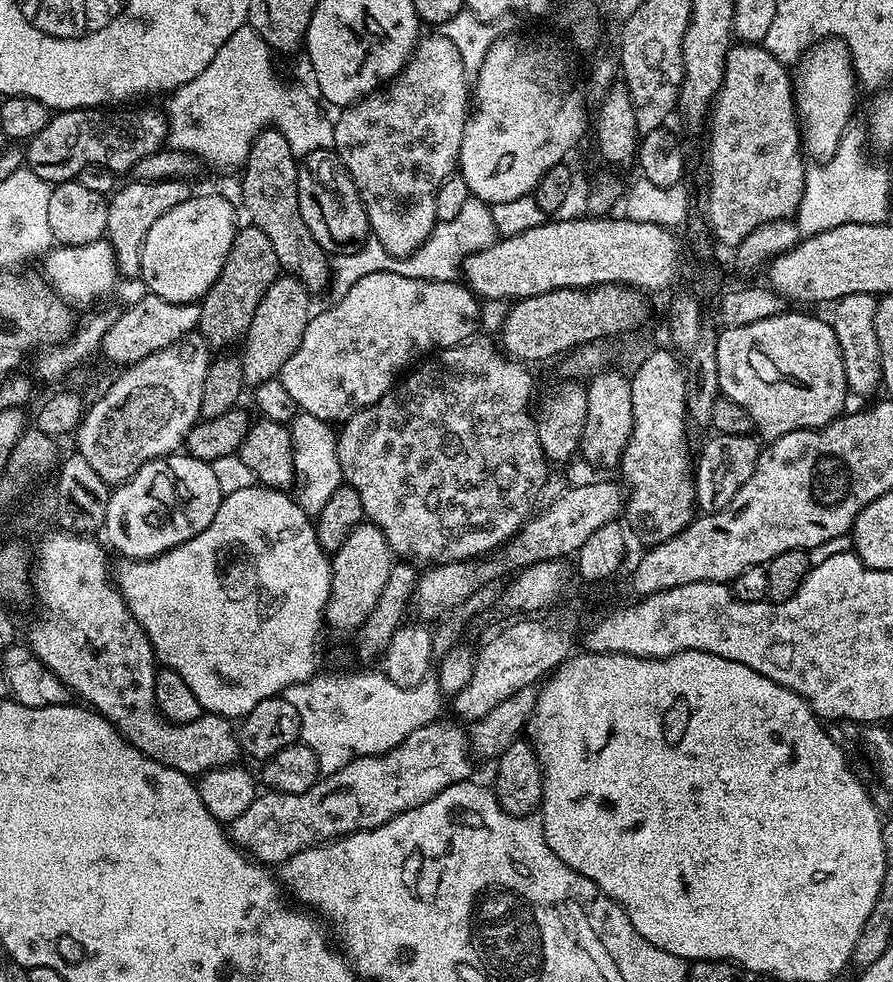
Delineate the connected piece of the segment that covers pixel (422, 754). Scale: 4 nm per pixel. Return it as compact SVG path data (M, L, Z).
M437 718L432 723L411 732L398 746L383 752L381 756L360 756L348 761L336 772L329 772L300 794L266 790L259 793L244 815L234 820L230 835L237 845L248 851L260 863L276 866L289 860L294 854L317 844L339 840L351 832L369 832L372 828L390 822L398 814L418 808L422 802L434 798L442 790L465 783L472 772L474 753L470 736L463 723L455 719Z

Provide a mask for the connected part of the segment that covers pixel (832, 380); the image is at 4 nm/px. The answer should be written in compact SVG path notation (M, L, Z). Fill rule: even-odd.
M785 310L781 316L774 318L762 318L758 322L750 322L750 326L738 326L737 324L725 327L716 338L716 361L718 362L718 382L723 399L733 400L753 422L755 431L760 431L759 439L764 442L771 442L786 435L787 432L797 432L807 428L825 428L831 420L836 419L845 411L844 403L850 400L848 390L848 379L846 370L842 366L842 350L838 346L838 338L834 334L831 323L827 319L819 320L816 316L807 316L804 312L792 312Z

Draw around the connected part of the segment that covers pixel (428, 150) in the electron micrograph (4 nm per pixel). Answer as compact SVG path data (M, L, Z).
M443 34L419 37L415 53L383 90L349 104L332 125L334 150L358 186L371 235L392 256L408 256L432 233L438 221L434 202L448 176L457 171L464 123L470 111L470 76L462 66L458 46Z

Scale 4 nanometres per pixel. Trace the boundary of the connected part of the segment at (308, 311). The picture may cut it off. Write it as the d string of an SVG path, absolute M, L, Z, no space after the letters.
M281 274L266 290L262 302L258 302L258 310L254 310L254 318L248 327L248 334L242 341L242 374L245 385L255 386L267 380L277 379L286 362L298 350L302 338L306 334L308 321L314 315L313 297L308 287L291 274Z

